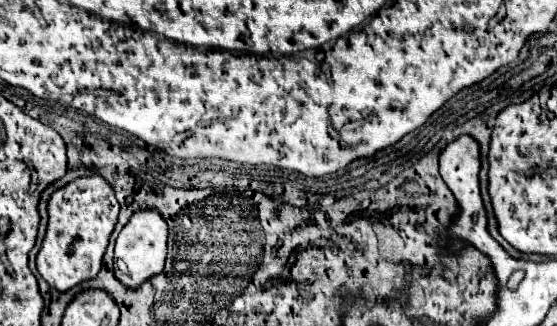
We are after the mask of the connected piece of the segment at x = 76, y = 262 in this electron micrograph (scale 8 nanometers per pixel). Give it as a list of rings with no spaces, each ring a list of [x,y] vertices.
[[[100,176],[78,178],[52,194],[48,202],[50,220],[46,238],[36,258],[36,268],[52,290],[68,292],[74,286],[96,278],[102,268],[108,238],[118,222],[118,212],[120,204],[114,196],[114,190]]]

